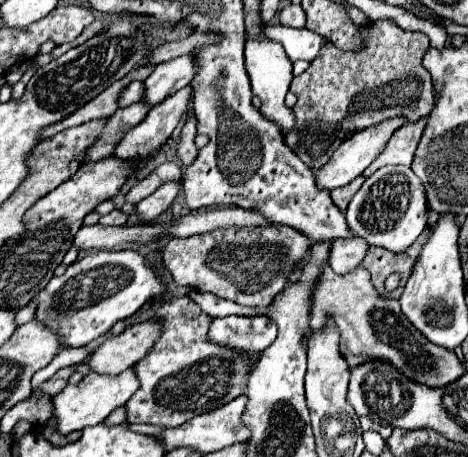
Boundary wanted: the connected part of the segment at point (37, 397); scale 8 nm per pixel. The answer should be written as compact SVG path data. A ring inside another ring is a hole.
M36 392L34 396L30 396L28 400L24 402L18 402L6 416L4 416L4 422L2 422L2 432L4 434L10 434L14 424L20 422L20 420L26 420L34 426L38 424L44 424L48 418L50 418L50 412L52 412L52 406L48 406L50 398Z

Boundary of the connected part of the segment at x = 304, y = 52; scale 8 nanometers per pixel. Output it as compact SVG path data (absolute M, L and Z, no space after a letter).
M264 26L264 34L276 42L280 42L292 62L308 60L312 62L320 52L326 38L308 30L308 28L286 28L286 26Z

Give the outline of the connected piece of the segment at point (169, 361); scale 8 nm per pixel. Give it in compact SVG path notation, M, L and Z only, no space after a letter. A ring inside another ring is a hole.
M168 298L150 316L160 324L162 334L150 348L150 352L134 364L134 372L140 380L136 394L124 404L128 422L154 424L162 428L174 428L184 424L188 418L202 414L206 410L216 410L246 388L248 370L244 370L244 358L240 354L224 348L212 346L208 342L208 314L192 302L192 298Z

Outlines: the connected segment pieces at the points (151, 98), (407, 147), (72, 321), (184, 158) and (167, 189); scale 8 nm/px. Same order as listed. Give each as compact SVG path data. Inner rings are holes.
M190 54L162 62L144 80L142 102L148 106L156 106L158 102L166 100L168 96L176 94L180 88L190 84L194 74L196 74L196 64L194 64L194 58Z
M422 118L420 122L416 124L408 124L408 126L402 126L398 128L392 138L388 140L384 152L362 172L364 178L368 178L370 174L374 174L378 168L382 166L388 166L388 164L406 164L410 166L412 158L414 158L414 150L420 142L420 136L422 136L422 130L426 126L426 118Z
M98 250L94 254L88 254L80 258L78 262L70 264L68 270L62 276L54 276L48 286L38 294L36 298L36 314L34 320L56 332L62 340L62 346L68 348L80 348L92 340L96 340L100 334L106 334L118 320L132 316L136 310L144 306L148 298L156 298L164 292L164 282L156 276L154 268L146 264L144 256L140 256L134 250Z
M190 110L188 120L180 132L180 142L178 142L178 158L184 166L190 166L192 160L196 160L198 156L194 138L196 138L196 116L194 116L194 110Z
M178 182L162 184L154 194L138 204L138 216L142 222L155 222L174 202L178 194Z

